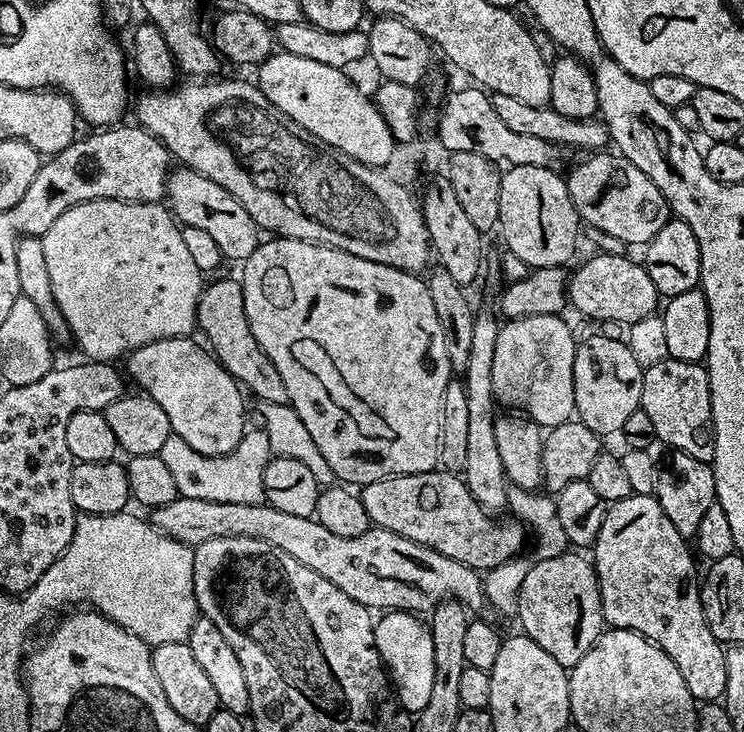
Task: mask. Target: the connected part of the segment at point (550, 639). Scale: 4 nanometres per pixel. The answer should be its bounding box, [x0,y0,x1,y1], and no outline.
[518,550,602,670]

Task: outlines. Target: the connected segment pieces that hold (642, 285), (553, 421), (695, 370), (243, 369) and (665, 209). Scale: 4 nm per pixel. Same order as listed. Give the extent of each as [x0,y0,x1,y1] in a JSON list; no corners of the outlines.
[[567,252,661,326],[493,316,577,430],[640,359,718,464],[196,279,288,404],[566,150,670,244]]

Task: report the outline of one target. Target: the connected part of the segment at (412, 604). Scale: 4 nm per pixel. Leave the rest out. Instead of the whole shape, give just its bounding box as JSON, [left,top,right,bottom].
[150,495,490,617]

